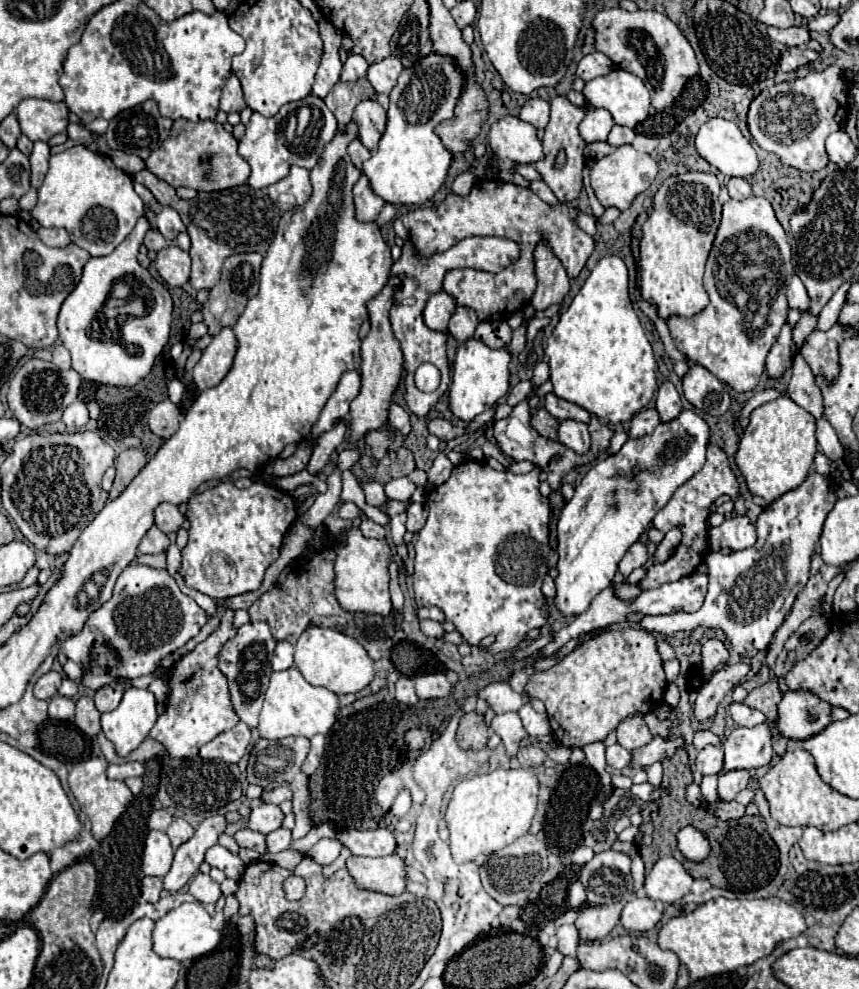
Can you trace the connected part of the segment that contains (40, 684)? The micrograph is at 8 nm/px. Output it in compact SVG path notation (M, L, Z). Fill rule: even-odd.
M48 671L46 675L42 675L36 685L34 685L34 695L38 695L38 699L50 699L58 693L58 687L62 683L62 675L56 671Z

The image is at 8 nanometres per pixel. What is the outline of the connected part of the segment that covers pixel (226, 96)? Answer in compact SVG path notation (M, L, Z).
M232 73L222 89L222 99L220 99L220 109L230 113L230 111L236 111L240 113L242 109L246 107L244 103L244 95L242 95L242 87L240 87L240 81L238 77Z

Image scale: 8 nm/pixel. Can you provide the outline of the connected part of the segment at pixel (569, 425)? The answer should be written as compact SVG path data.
M564 419L558 425L558 441L576 453L586 453L590 449L590 433L586 423L578 423L574 419Z

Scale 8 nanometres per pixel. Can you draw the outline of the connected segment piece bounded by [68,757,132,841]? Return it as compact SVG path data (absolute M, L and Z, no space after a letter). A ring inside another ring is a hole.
M92 757L88 761L76 763L74 769L68 775L68 787L74 793L82 813L90 819L90 823L92 823L92 837L98 839L98 841L102 841L112 831L116 819L122 815L122 811L132 801L132 793L124 785L124 781L110 781L110 779L106 779L106 761L102 757Z

